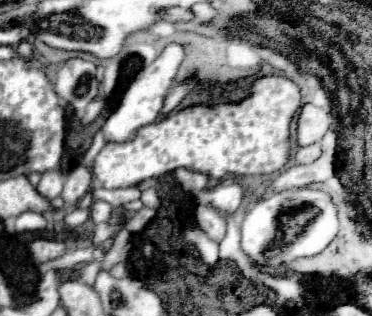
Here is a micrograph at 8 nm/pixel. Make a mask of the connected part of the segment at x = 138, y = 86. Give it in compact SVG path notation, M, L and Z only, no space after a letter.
M172 43L172 45L168 45L162 51L162 55L152 65L141 69L134 76L134 79L130 82L130 87L122 95L120 105L116 107L116 111L106 119L106 123L100 129L100 135L102 135L104 143L130 141L140 127L144 127L148 123L154 123L160 117L160 109L162 109L162 103L164 103L164 97L168 95L168 89L174 83L174 77L176 77L176 71L178 71L180 63L182 63L182 57L184 57L182 45Z

